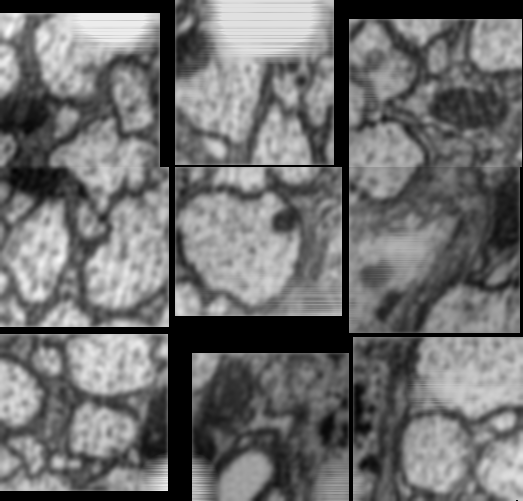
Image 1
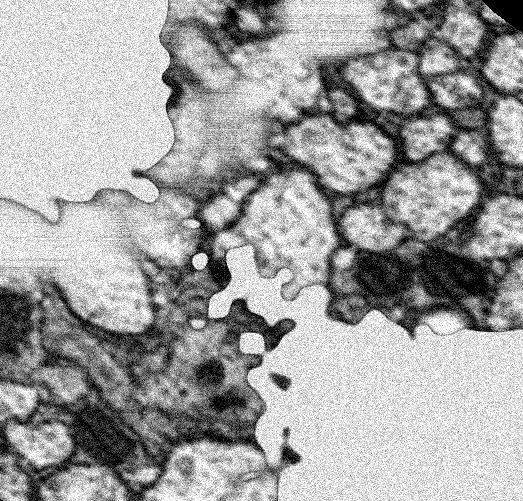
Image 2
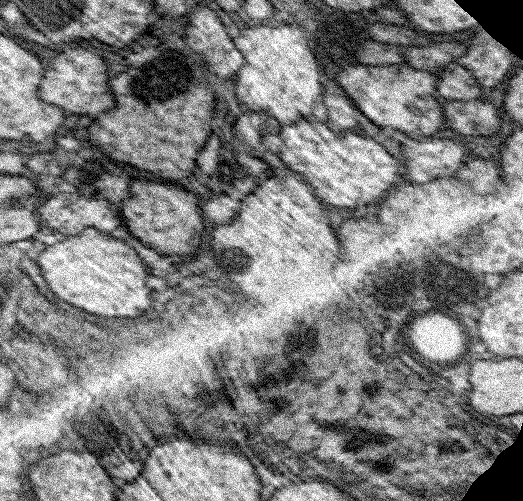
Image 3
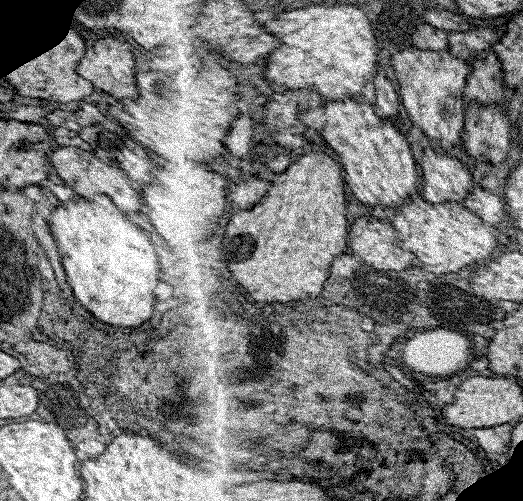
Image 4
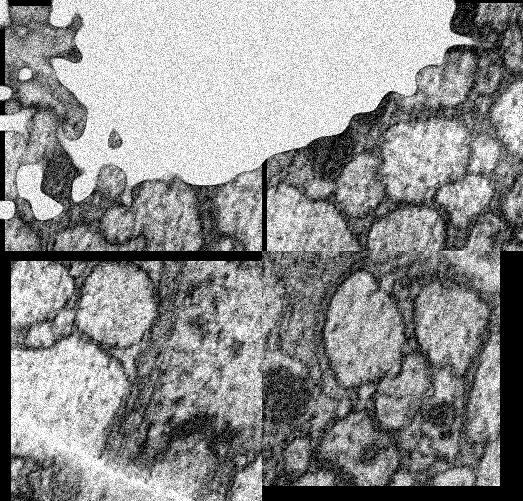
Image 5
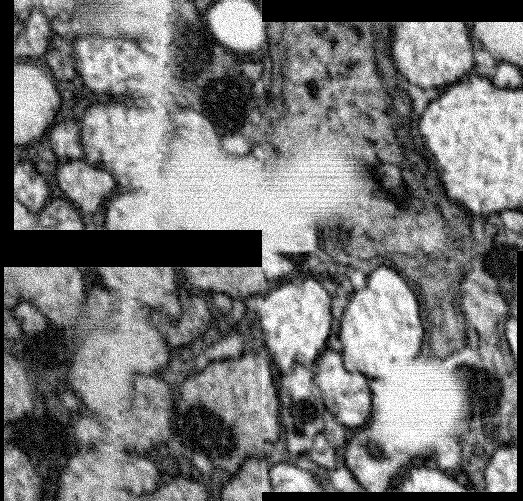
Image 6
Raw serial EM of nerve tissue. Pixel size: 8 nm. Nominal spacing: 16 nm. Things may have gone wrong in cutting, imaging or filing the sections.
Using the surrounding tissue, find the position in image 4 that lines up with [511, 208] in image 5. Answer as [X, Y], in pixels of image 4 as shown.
[473, 133]

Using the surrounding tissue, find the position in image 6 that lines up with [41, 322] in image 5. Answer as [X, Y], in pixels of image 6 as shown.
[507, 63]

